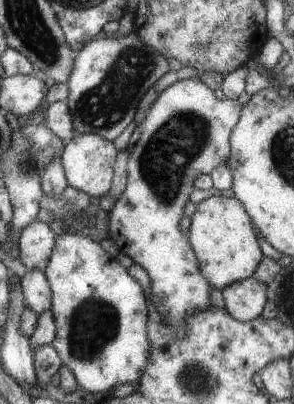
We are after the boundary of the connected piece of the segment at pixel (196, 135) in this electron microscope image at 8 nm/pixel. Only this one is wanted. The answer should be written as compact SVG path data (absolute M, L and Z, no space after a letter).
M181 79L162 90L149 107L145 118L137 123L130 134L126 149L126 183L119 193L108 215L107 238L111 239L119 254L129 256L148 274L150 280L150 301L155 310L166 319L168 328L176 339L186 334L186 318L196 310L209 307L209 293L213 289L199 270L196 256L188 236L179 229L179 218L183 206L194 190L194 180L207 175L217 166L226 164L230 153L229 135L240 115L236 100L218 100L201 80Z

